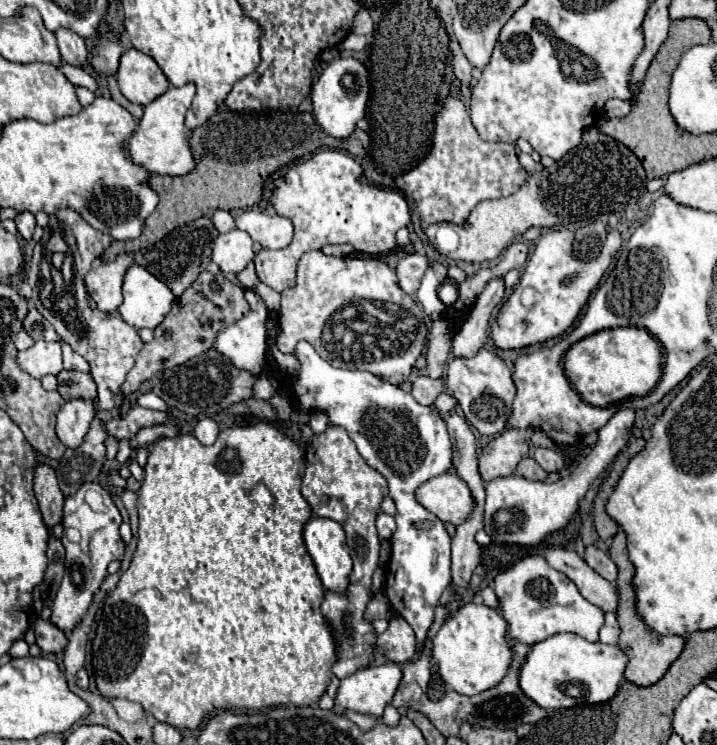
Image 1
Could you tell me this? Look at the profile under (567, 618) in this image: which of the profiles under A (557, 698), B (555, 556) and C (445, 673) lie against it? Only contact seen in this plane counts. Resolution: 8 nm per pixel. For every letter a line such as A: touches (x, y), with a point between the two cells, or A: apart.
A: touches (566, 632)
B: touches (572, 582)
C: touches (505, 623)

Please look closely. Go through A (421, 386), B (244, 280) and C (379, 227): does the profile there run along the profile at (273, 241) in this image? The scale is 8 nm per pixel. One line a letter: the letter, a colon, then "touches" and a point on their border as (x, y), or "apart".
A: apart
B: apart
C: touches (292, 232)

